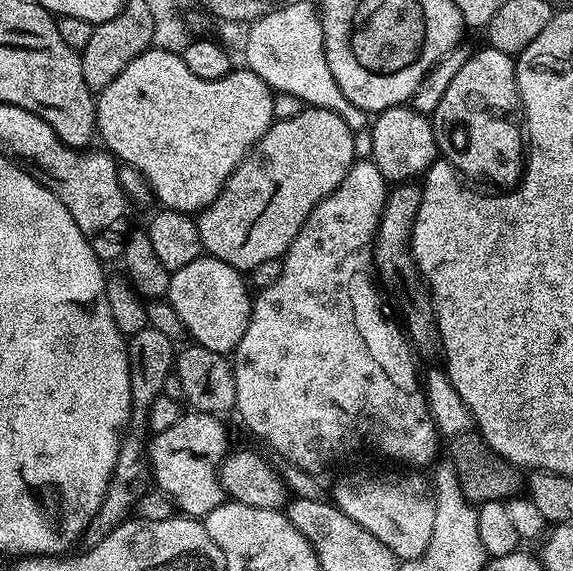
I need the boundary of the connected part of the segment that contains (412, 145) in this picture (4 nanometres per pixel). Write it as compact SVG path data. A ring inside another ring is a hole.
M409 106L384 109L373 118L371 129L370 159L391 184L403 184L421 178L439 156L431 120L425 114L414 112Z

